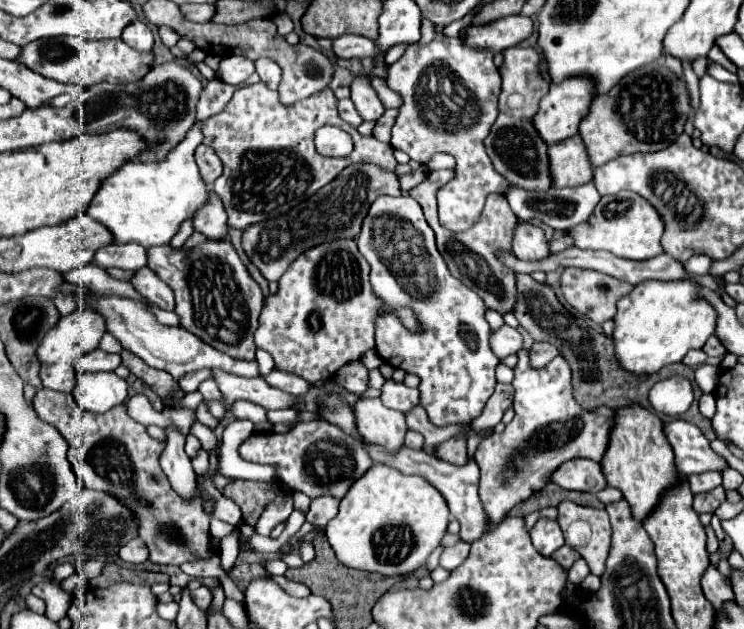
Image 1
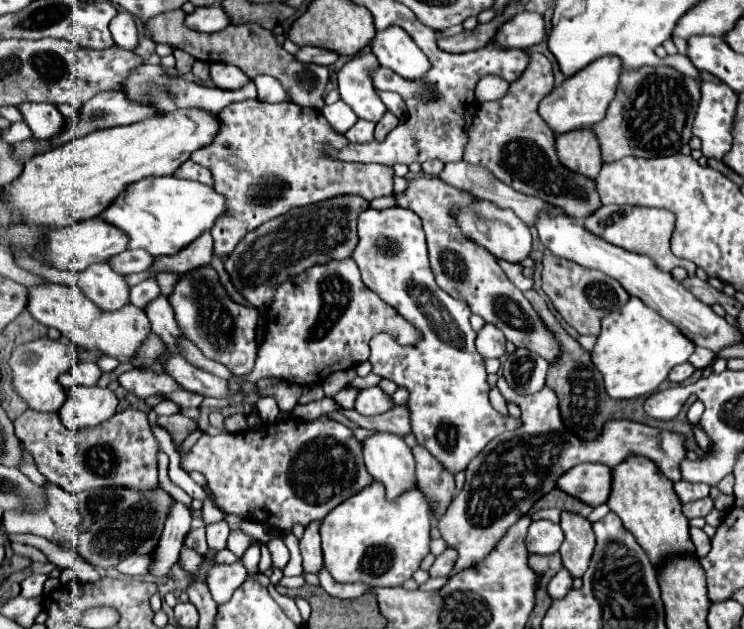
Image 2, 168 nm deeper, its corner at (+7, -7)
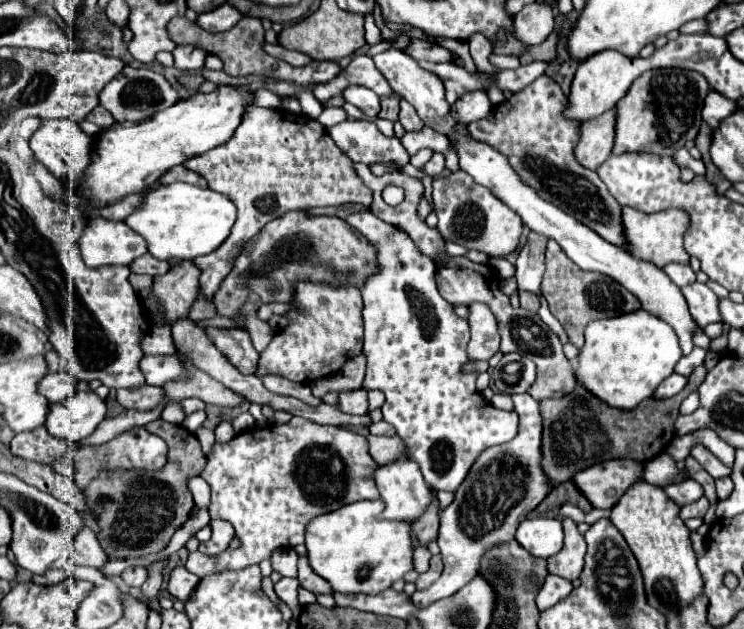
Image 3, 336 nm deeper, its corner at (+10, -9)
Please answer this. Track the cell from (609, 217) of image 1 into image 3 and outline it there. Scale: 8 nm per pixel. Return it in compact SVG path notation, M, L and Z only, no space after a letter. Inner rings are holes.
M625 206L623 226L625 226L627 242L631 246L631 254L635 258L653 262L659 268L663 268L669 262L679 262L679 264L689 262L689 254L683 248L683 236L685 236L685 230L689 228L689 214L685 214L685 210L669 208L669 210L655 212L655 214L645 214L645 212L637 212Z

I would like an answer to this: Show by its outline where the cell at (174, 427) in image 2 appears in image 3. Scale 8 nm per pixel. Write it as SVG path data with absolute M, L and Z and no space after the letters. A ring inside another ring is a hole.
M165 420L149 422L153 434L159 434L167 446L167 464L161 470L101 470L101 474L89 482L83 490L89 508L99 516L101 534L97 536L109 558L141 558L163 550L173 532L187 522L195 502L187 488L189 478L199 476L205 468L205 456L199 440L183 426L169 424Z

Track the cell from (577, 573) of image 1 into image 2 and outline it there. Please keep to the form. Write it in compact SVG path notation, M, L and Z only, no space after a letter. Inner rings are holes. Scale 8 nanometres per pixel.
M560 570L560 572L552 578L552 582L548 584L548 592L550 592L550 596L552 596L554 600L566 596L566 594L570 592L570 588L572 588L572 576L570 576L570 572L566 572L566 570Z

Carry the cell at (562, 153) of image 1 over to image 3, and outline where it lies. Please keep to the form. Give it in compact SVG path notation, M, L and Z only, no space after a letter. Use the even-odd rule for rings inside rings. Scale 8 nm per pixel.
M615 108L581 124L581 140L575 148L577 162L589 170L597 170L611 154L613 140L615 140Z

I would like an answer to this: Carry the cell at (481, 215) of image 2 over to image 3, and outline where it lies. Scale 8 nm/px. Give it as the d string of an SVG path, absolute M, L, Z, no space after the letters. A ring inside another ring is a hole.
M463 170L433 180L433 210L439 220L437 230L445 240L485 252L487 256L511 254L517 248L523 232L521 218L509 206L497 200L489 188L479 186Z

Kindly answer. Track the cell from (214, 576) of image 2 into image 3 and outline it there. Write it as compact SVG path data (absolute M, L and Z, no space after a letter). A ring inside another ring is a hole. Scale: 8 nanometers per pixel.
M291 418L287 424L269 424L265 428L253 428L237 434L229 444L215 444L213 452L207 456L207 466L201 472L203 480L211 486L209 514L211 518L231 522L241 546L227 548L225 552L213 558L189 554L185 566L195 576L203 578L205 574L221 570L241 570L263 560L271 560L273 550L303 544L305 526L311 518L333 512L345 504L379 498L377 486L373 482L373 474L377 472L377 468L379 464L371 458L365 436L339 426L319 426L315 422L307 422L305 418Z

